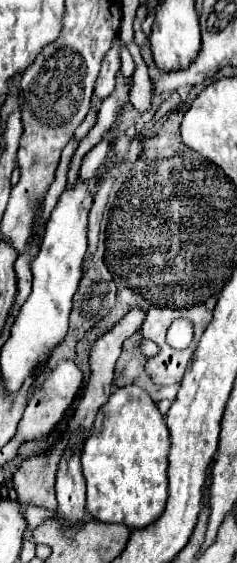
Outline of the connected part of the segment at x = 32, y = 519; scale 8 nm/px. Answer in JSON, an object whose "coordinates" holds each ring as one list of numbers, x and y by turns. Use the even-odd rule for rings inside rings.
{"coordinates":[[29,505,25,512,24,517,26,521,26,529,24,531,24,540,32,540,32,531,47,518,53,518,57,516,56,511,47,510,35,505]]}

